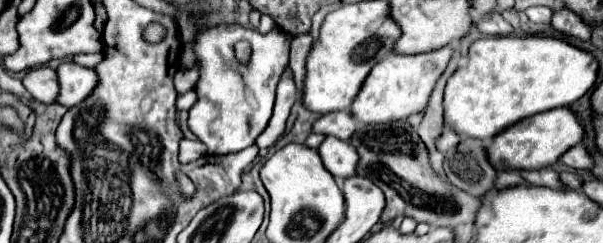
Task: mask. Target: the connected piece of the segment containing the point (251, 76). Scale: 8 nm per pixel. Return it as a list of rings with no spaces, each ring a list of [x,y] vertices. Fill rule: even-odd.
[[[216,25],[202,31],[194,43],[194,57],[200,67],[200,79],[194,87],[198,101],[188,111],[190,131],[208,147],[210,155],[228,155],[254,145],[256,137],[266,129],[278,79],[288,65],[290,35],[280,33],[258,33],[244,25]],[[238,41],[248,41],[252,55],[248,63],[242,63],[234,55],[234,45]]]

